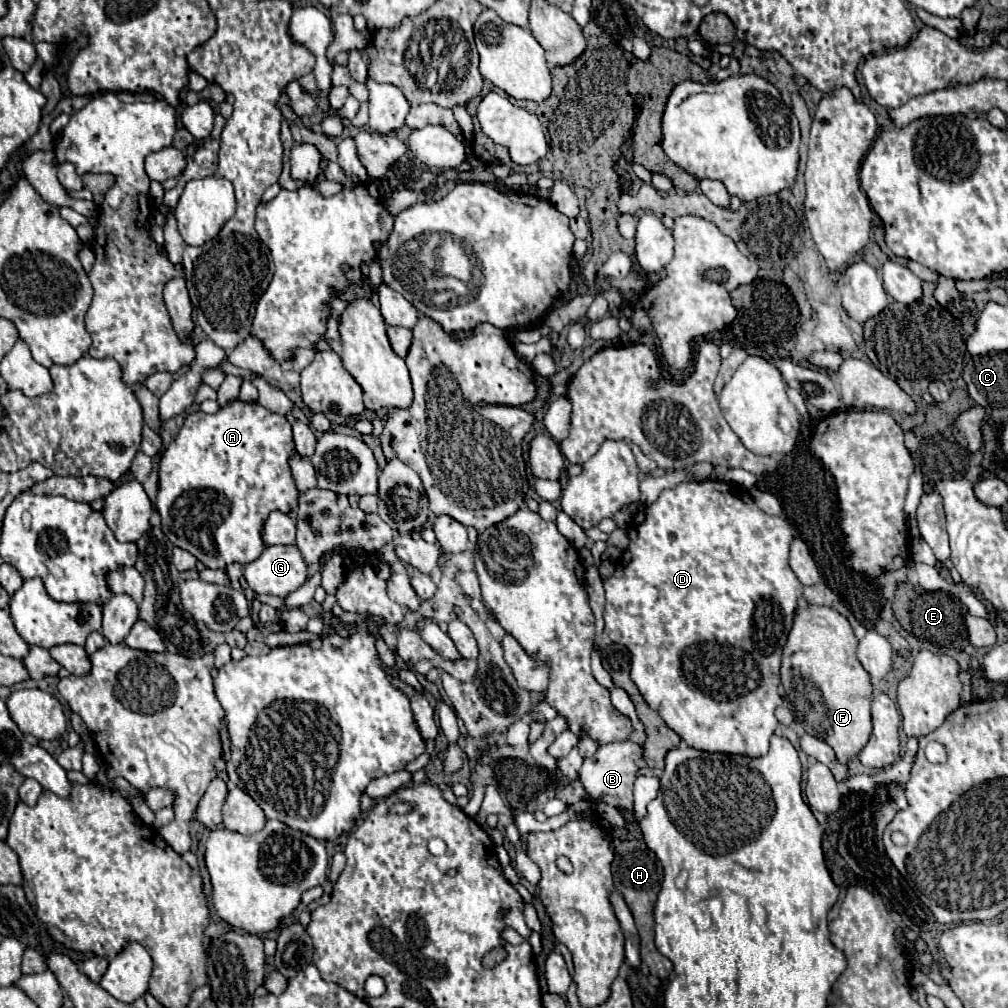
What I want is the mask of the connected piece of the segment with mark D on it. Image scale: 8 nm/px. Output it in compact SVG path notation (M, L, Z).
M683 481L673 489L665 489L659 499L633 515L627 527L629 547L621 553L615 563L615 573L605 585L605 633L613 643L625 645L631 653L631 679L637 685L649 707L663 717L663 721L689 745L695 749L705 749L709 753L745 753L749 757L759 757L769 751L769 739L775 733L777 719L775 709L783 703L779 695L779 665L781 649L785 637L793 625L793 613L803 595L803 585L789 567L789 541L793 537L791 525L785 517L773 517L761 511L747 489L725 481Z

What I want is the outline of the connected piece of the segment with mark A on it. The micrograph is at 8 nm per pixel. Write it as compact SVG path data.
M231 401L229 405L221 407L219 413L207 415L203 411L191 413L185 419L185 425L181 429L181 433L177 435L177 439L165 449L165 453L161 455L161 463L159 463L159 493L157 493L157 511L161 515L161 529L163 533L169 537L169 541L189 553L193 553L199 561L203 561L207 567L211 569L227 569L227 563L239 561L241 565L257 559L265 545L261 541L261 521L265 521L265 517L273 511L273 509L281 509L283 513L289 513L295 505L297 505L297 487L295 481L291 477L291 467L289 467L289 455L295 451L293 445L293 435L291 435L291 425L287 423L287 419L283 415L277 415L269 409L265 409L259 403L247 403L247 401Z

